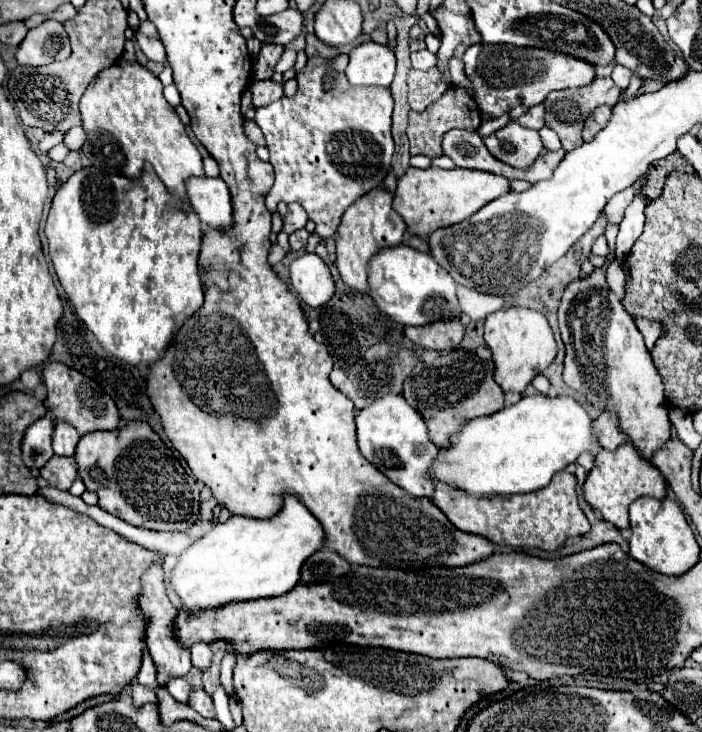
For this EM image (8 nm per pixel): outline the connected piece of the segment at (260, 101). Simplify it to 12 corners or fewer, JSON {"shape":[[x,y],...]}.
{"shape":[[254,81],[254,107],[264,107],[282,97],[282,85]]}

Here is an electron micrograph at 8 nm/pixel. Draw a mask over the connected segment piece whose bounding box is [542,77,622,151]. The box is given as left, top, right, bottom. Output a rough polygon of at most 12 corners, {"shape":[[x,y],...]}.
{"shape":[[610,77],[552,91],[544,123],[566,151],[582,145],[582,127],[622,91]]}

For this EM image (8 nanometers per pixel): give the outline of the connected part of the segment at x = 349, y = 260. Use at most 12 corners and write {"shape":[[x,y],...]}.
{"shape":[[372,189],[338,227],[342,281],[368,293],[368,263],[404,243],[394,193]]}

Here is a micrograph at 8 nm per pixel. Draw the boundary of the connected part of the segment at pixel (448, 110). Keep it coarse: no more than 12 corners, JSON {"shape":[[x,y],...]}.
{"shape":[[452,85],[428,109],[410,111],[410,155],[440,157],[450,129],[480,127],[480,109]]}

